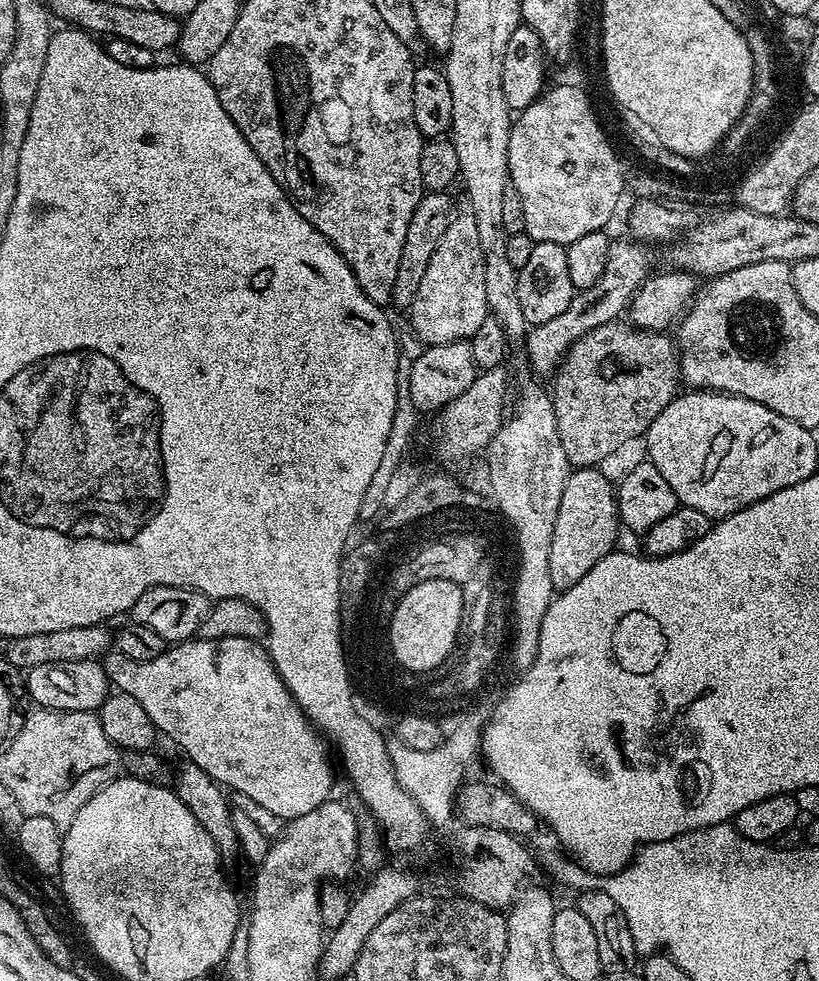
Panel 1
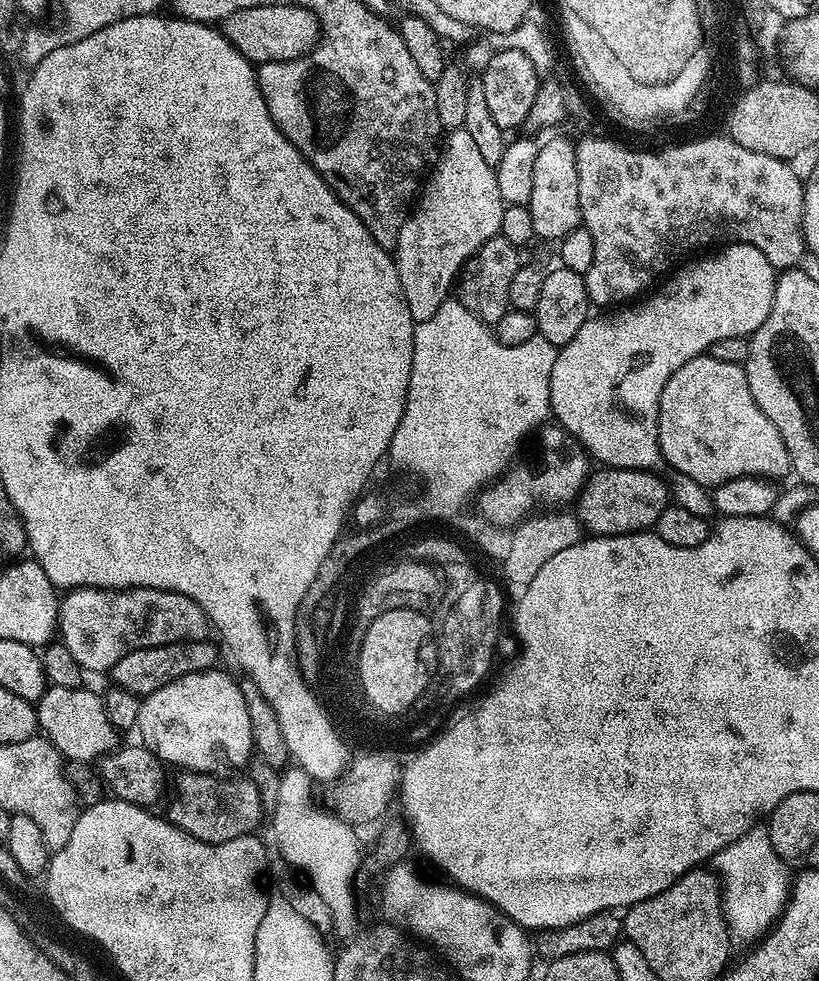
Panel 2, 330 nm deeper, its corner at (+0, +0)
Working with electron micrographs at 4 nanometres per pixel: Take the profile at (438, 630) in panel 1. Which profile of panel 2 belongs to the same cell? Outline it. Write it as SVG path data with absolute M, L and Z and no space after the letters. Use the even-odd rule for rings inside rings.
M423 611L387 612L374 618L376 625L372 632L367 632L364 644L364 689L367 696L372 696L378 707L384 711L404 708L404 704L412 701L424 688L424 680L428 680L428 664L432 664L434 647L434 624L424 617Z

